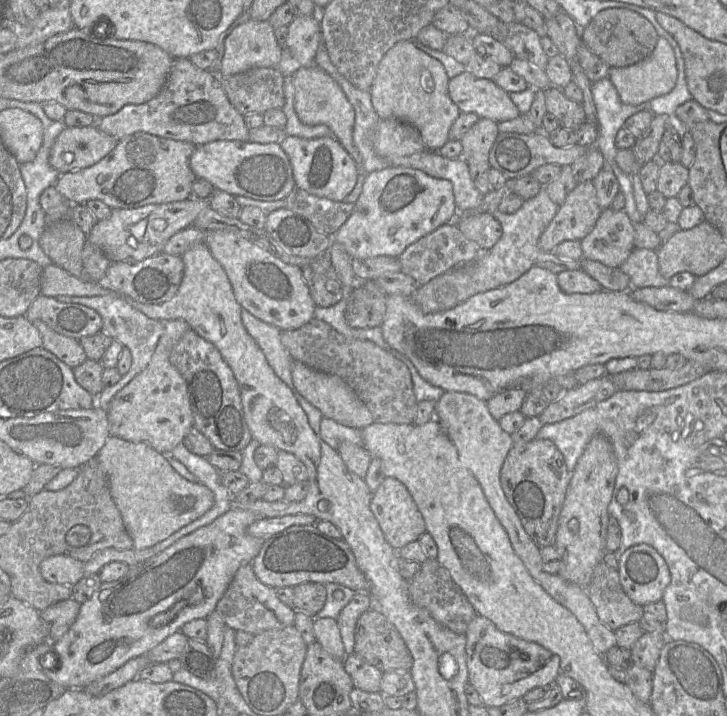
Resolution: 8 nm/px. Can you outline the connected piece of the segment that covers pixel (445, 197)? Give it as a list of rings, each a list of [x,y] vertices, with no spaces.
[[[388,167],[366,175],[352,214],[331,238],[341,244],[352,259],[399,257],[409,245],[438,227],[453,222],[458,214],[449,180],[434,178],[413,168]]]

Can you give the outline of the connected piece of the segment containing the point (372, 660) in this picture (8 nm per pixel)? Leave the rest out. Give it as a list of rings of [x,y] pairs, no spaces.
[[[371,607],[358,619],[354,653],[382,672],[410,671],[413,658],[397,628]]]

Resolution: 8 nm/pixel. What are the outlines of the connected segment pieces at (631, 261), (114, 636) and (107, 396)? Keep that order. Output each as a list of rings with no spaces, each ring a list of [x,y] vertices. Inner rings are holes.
[[[633,249],[629,257],[620,266],[620,269],[629,276],[631,289],[665,287],[670,283],[659,271],[656,250]]]
[[[231,508],[210,524],[179,539],[159,554],[130,566],[128,572],[118,580],[102,582],[93,595],[81,603],[79,614],[67,633],[52,643],[51,652],[45,652],[42,664],[50,668],[56,666],[54,670],[44,669],[46,676],[66,689],[83,689],[130,659],[145,655],[167,637],[180,631],[184,624],[195,619],[206,619],[216,610],[217,602],[237,570],[244,564],[252,563],[259,554],[265,541],[251,536],[248,528],[260,518],[262,517],[251,511]]]
[[[60,295],[57,296],[55,299],[63,303],[81,304],[95,310],[102,318],[101,331],[113,340],[117,340],[118,342],[120,342],[131,352],[132,364],[129,371],[125,375],[123,375],[122,378],[115,385],[109,388],[104,388],[96,399],[96,405],[106,412],[112,398],[129,382],[131,382],[140,372],[142,372],[150,363],[158,341],[164,333],[164,322],[160,320],[154,320],[148,316],[145,316],[142,312],[136,310],[131,305],[129,305],[121,297],[80,297]]]

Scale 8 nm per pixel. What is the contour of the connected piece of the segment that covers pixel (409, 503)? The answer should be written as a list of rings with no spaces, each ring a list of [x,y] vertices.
[[[385,477],[371,499],[371,511],[388,543],[396,550],[419,540],[426,532],[424,518],[406,486],[394,477]]]

